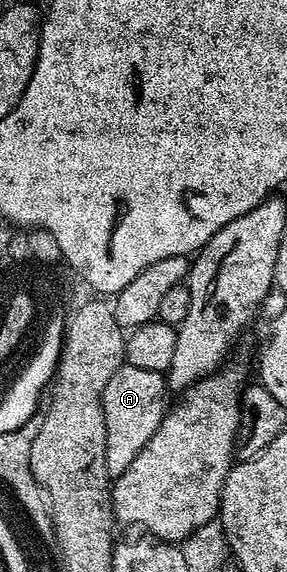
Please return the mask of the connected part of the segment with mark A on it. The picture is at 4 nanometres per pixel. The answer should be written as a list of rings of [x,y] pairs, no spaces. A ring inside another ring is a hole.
[[[122,365],[104,393],[104,419],[106,420],[106,468],[109,475],[126,472],[134,464],[134,456],[146,448],[146,440],[158,432],[166,413],[166,378],[164,374],[150,372],[150,368],[134,368]]]

